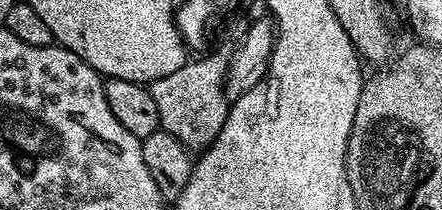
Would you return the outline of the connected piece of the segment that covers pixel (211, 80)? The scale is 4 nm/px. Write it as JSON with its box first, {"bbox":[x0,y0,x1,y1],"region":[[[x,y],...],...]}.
{"bbox":[148,45,235,147],"region":[[[222,45],[211,48],[209,51],[187,60],[172,75],[164,75],[164,79],[156,79],[149,82],[148,88],[152,100],[156,103],[156,111],[160,111],[160,127],[165,133],[171,133],[176,139],[180,139],[188,147],[205,147],[211,145],[218,138],[218,132],[224,127],[228,112],[228,102],[224,86],[226,84],[226,72],[230,66],[230,58],[234,55],[235,46]]]}

